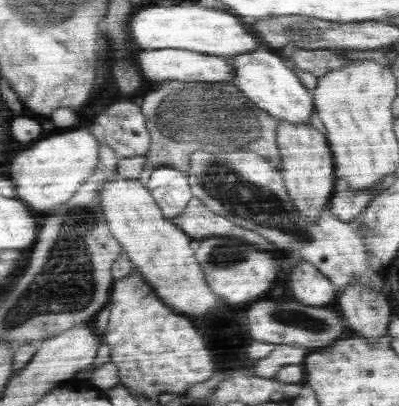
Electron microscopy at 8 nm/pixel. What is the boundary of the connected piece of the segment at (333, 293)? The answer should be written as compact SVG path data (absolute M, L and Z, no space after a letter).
M311 262L294 263L289 268L293 296L303 305L313 307L336 306L339 288Z

